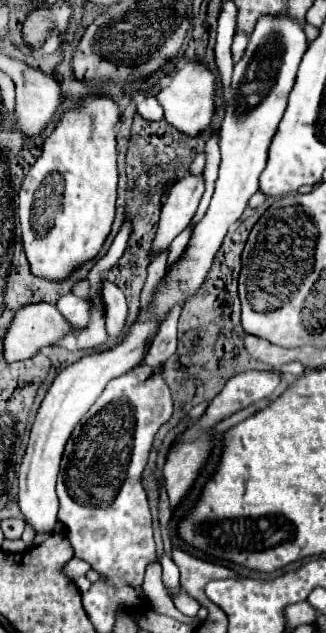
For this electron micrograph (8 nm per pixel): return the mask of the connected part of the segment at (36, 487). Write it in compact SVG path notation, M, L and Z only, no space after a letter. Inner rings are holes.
M272 16L260 18L254 34L250 36L242 60L234 66L232 94L226 102L226 116L220 130L222 162L220 162L214 196L204 218L194 226L186 250L178 260L174 260L170 270L156 286L152 294L152 302L146 308L140 308L136 320L130 324L124 338L116 346L102 352L86 354L78 362L60 370L50 390L46 392L40 410L36 414L36 420L32 424L28 448L18 470L18 506L26 524L30 524L36 534L52 534L56 530L56 522L58 522L56 476L60 472L64 444L72 434L76 422L80 422L80 418L88 412L92 402L96 402L96 398L102 394L104 386L112 378L132 370L144 360L148 352L146 348L148 338L158 334L170 310L178 304L186 304L202 288L212 268L212 260L220 250L230 224L234 224L242 216L250 196L258 192L258 176L266 166L270 140L286 110L288 92L294 86L296 70L306 48L308 48L306 34L296 20L272 18Z

